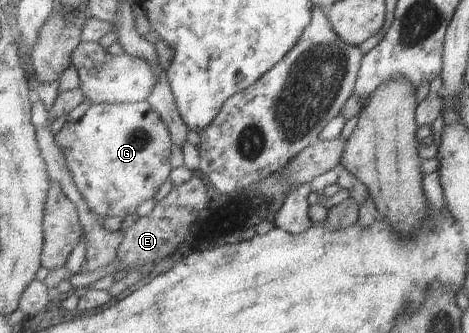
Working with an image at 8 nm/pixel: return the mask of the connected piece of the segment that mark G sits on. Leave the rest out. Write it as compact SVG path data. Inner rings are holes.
M150 102L91 105L80 119L65 122L54 136L65 155L76 187L100 221L106 217L126 217L128 213L134 213L144 201L158 193L172 173L173 136Z

